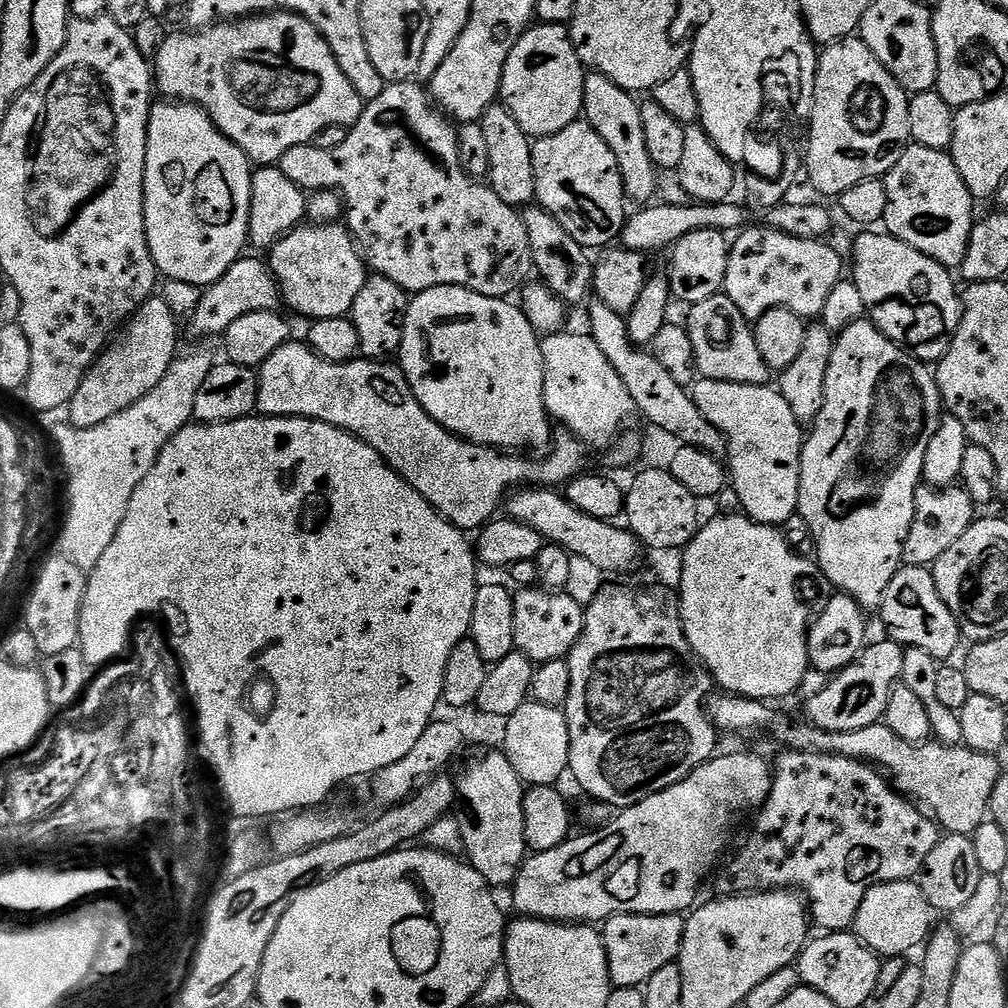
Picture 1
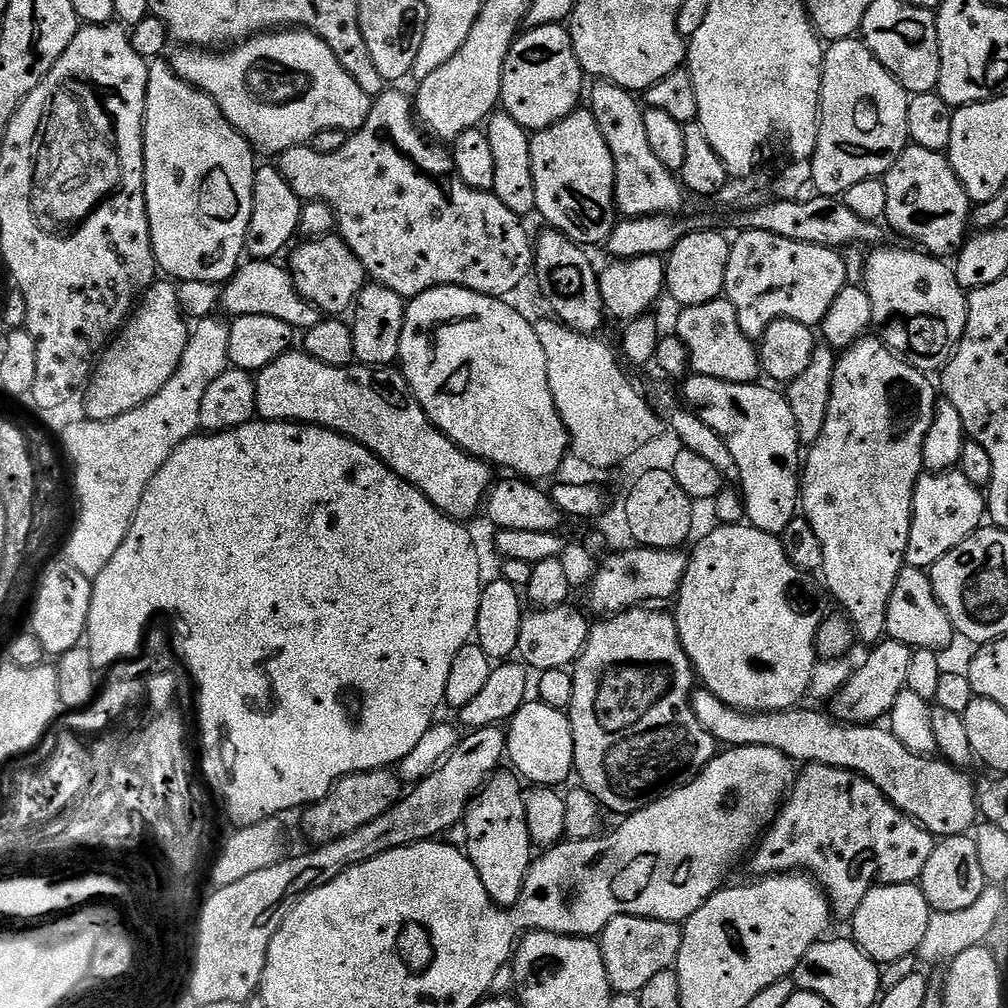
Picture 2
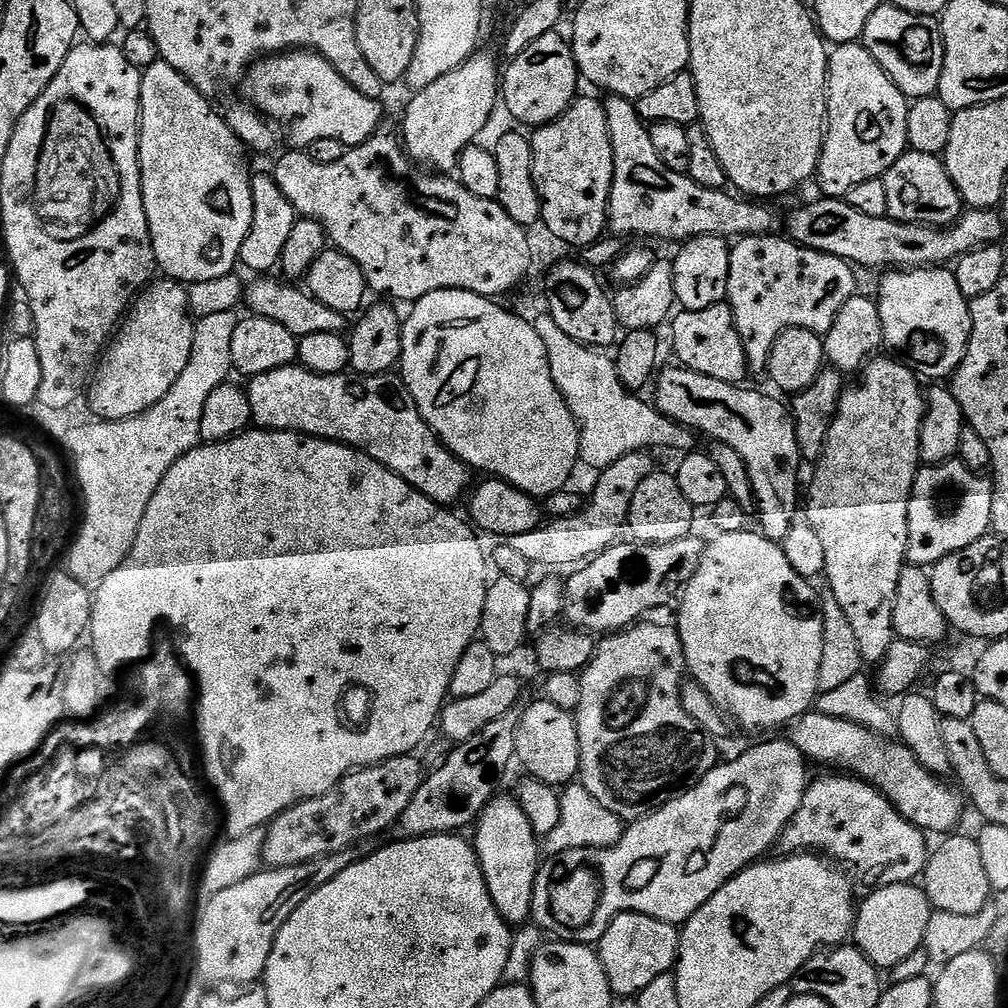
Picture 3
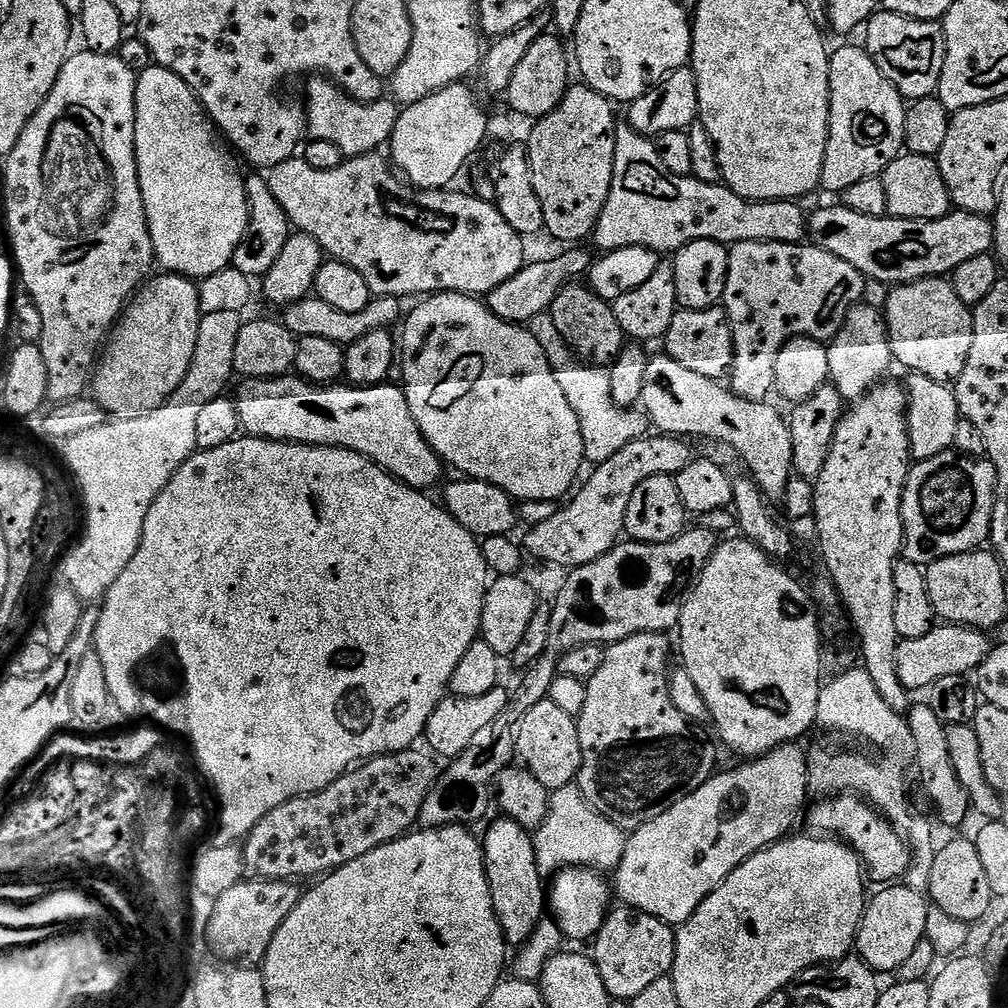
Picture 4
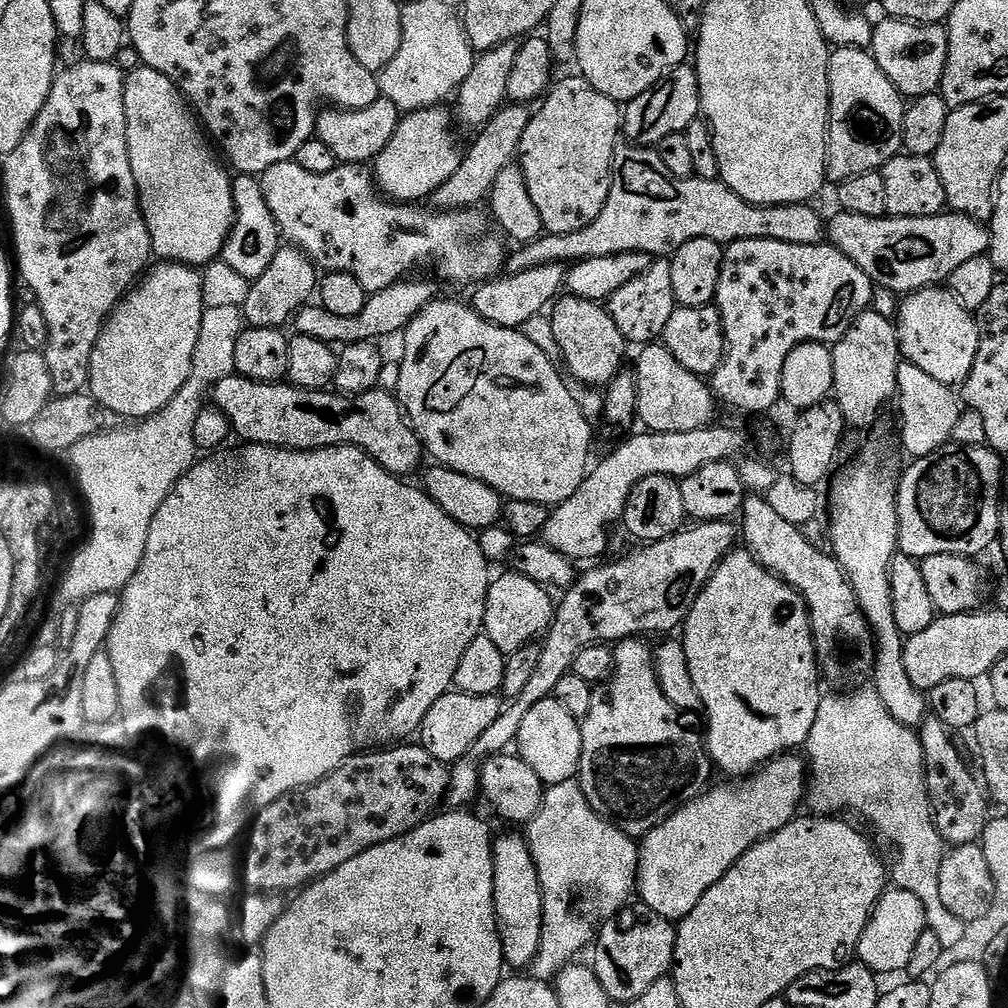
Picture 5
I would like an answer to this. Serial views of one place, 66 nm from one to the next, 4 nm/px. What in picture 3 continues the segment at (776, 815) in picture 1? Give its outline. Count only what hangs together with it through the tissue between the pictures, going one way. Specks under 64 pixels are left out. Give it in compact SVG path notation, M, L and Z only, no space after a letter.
M852 774L836 775L840 776L824 776L821 780L813 779L809 783L802 798L802 806L798 806L798 814L794 814L794 818L780 835L779 847L784 847L783 851L788 854L811 850L833 861L843 862L849 869L856 868L855 879L860 879L868 890L885 888L891 884L911 884L917 878L923 877L930 855L929 837L909 820L902 818L899 810L868 781Z

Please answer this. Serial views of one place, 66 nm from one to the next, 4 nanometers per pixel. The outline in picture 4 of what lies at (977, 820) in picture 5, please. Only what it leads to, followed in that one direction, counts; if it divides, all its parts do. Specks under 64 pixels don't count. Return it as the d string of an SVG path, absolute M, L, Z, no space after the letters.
M927 702L913 703L906 713L910 734L914 736L915 763L920 764L920 772L924 775L924 786L932 798L932 804L944 824L960 824L970 813L968 791L958 778L958 770L954 770L954 761L950 759L950 745L946 742L946 725L940 721L938 714L930 710Z

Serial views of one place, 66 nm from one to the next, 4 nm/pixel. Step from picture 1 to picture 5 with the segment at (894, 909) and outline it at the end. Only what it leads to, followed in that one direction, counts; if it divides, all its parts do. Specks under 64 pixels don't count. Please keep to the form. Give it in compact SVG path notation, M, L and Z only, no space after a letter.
M897 887L885 891L880 901L876 903L876 909L872 911L872 916L868 919L868 925L860 939L859 963L865 964L869 970L877 974L903 973L914 954L914 946L919 936L926 931L927 927L926 910L922 902L914 898L914 894Z

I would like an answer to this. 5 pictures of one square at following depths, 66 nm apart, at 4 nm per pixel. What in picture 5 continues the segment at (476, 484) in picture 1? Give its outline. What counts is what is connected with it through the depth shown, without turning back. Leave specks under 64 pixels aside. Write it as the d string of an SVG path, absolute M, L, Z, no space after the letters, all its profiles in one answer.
M233 375L230 378L222 378L222 382L218 382L212 389L210 396L214 401L215 407L220 408L225 414L226 418L232 423L233 433L238 437L241 436L241 441L249 444L265 444L271 448L287 448L289 450L299 450L301 452L313 452L316 448L337 448L343 444L353 444L356 448L361 448L366 454L370 454L370 458L374 458L382 467L388 472L392 472L395 476L401 478L411 477L411 472L416 467L421 467L420 459L425 459L426 453L423 444L420 443L416 437L416 431L413 430L412 425L408 423L408 417L403 408L400 407L400 401L391 391L380 392L381 390L373 390L366 394L358 394L357 396L342 396L335 390L321 390L315 392L314 390L306 390L305 388L296 388L291 382L281 382L279 384L263 384L262 382L254 382L246 379L245 376Z

